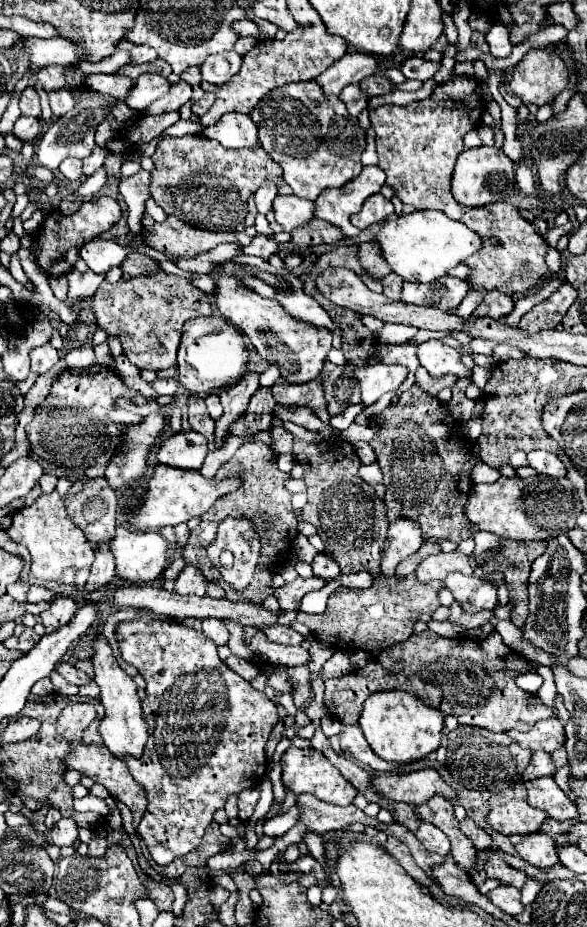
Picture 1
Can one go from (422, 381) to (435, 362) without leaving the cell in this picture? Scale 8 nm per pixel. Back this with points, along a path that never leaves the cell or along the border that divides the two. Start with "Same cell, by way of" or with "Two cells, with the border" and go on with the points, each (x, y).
Two cells, with the border (420, 366), (423, 366), (425, 369), (427, 369), (427, 371), (433, 377), (442, 377), (443, 375), (451, 374), (457, 377), (458, 380)

